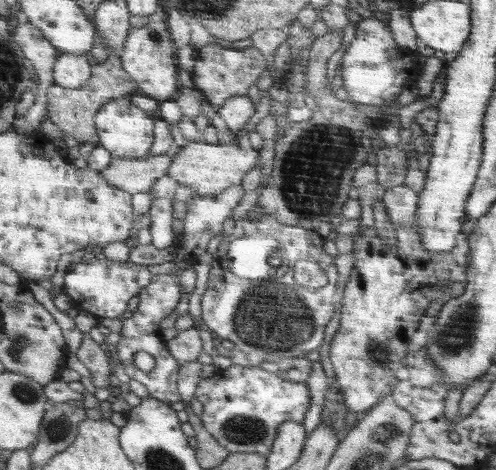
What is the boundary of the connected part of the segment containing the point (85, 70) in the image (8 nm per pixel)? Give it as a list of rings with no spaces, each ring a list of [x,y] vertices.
[[[61,52],[55,67],[56,83],[65,88],[79,91],[91,80],[94,67],[91,64],[89,53]]]

